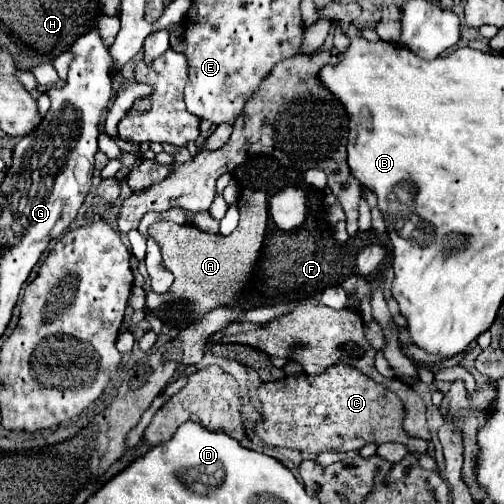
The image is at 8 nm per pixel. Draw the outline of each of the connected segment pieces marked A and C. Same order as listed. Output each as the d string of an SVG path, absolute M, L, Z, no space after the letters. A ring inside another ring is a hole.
M250 188L250 202L238 198L240 222L238 228L230 236L206 234L196 226L180 226L166 221L152 224L148 228L150 236L156 240L162 252L164 266L174 274L174 284L166 296L156 296L156 292L148 292L146 304L150 310L158 310L164 304L188 304L188 310L194 322L200 322L208 312L220 306L234 306L246 286L254 276L256 262L260 258L266 222L268 222L268 196L262 190Z
M344 360L332 364L320 376L300 374L276 382L264 382L258 388L258 398L264 414L254 430L268 446L292 448L312 456L330 450L358 450L370 442L376 446L384 442L398 442L412 454L424 454L428 450L424 440L404 432L402 400L392 390L374 382Z

